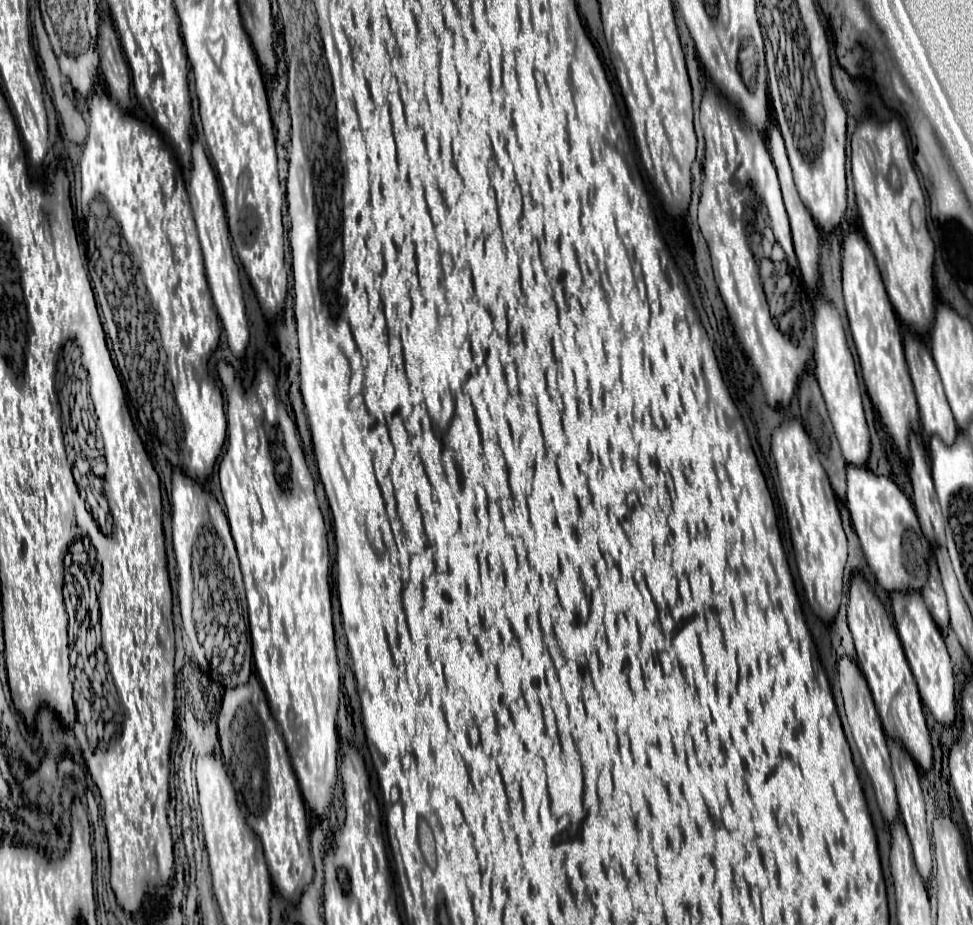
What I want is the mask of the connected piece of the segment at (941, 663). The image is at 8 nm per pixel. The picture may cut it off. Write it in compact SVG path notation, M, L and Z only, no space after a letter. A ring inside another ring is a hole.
M911 591L911 593L891 595L891 603L893 603L891 607L893 607L895 629L899 633L907 663L919 685L921 701L931 711L937 723L949 727L955 721L955 675L953 675L953 665L945 641L941 637L941 631L939 627L935 627L935 621L927 611L921 593Z

